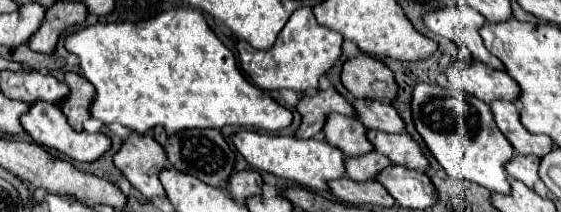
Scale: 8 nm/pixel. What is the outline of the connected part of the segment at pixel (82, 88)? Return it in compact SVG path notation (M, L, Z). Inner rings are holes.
M66 73L66 85L70 87L70 95L62 103L62 111L68 117L68 123L76 131L84 131L82 123L90 119L90 107L94 103L96 91L94 87L78 73Z

